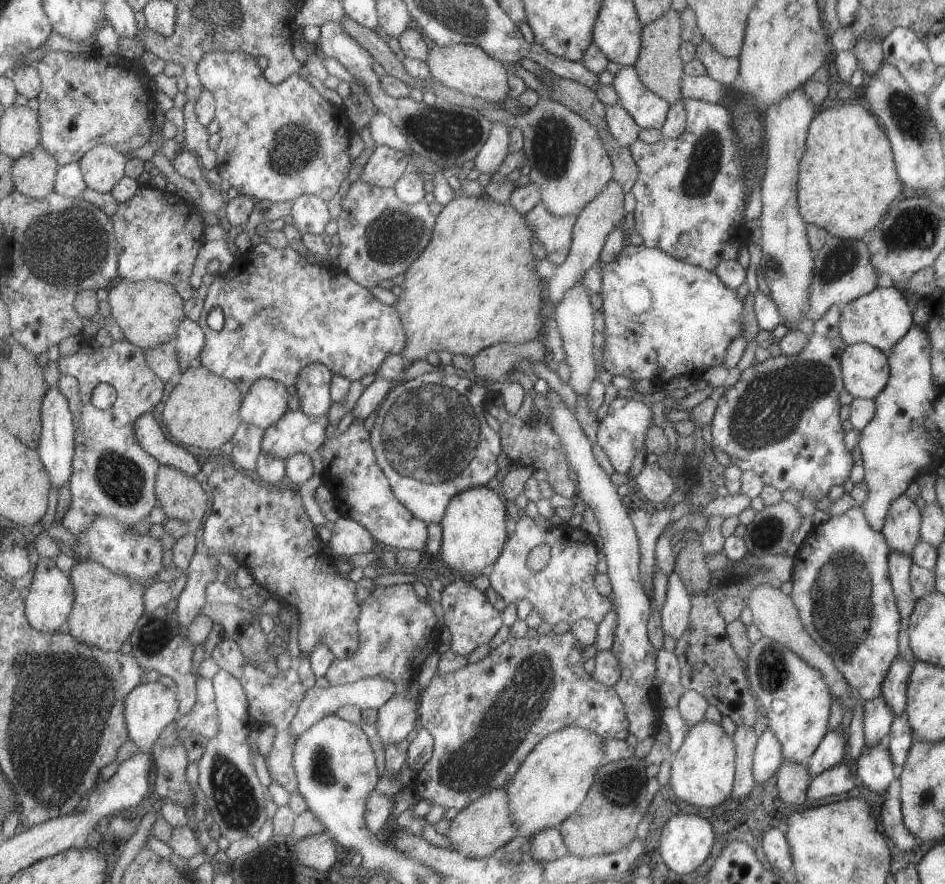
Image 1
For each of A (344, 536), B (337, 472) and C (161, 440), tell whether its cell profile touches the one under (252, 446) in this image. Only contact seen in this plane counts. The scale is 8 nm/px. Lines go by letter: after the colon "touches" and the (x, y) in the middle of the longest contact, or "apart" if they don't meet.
A: apart
B: apart
C: apart

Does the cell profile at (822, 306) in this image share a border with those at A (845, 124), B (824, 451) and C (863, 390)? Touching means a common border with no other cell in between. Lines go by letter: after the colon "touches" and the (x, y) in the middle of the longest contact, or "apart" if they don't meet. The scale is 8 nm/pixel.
A: touches (844, 239)
B: touches (826, 312)
C: apart

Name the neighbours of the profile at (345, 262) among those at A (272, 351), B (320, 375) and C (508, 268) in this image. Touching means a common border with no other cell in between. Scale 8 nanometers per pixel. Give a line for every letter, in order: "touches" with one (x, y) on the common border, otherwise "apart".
A: touches (349, 275)
B: apart
C: touches (423, 247)

